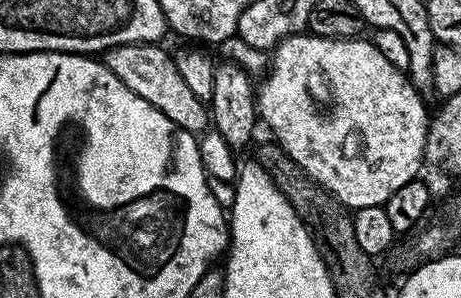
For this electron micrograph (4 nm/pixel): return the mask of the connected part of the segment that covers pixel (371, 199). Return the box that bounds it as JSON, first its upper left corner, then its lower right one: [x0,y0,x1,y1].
[257,34,425,210]

